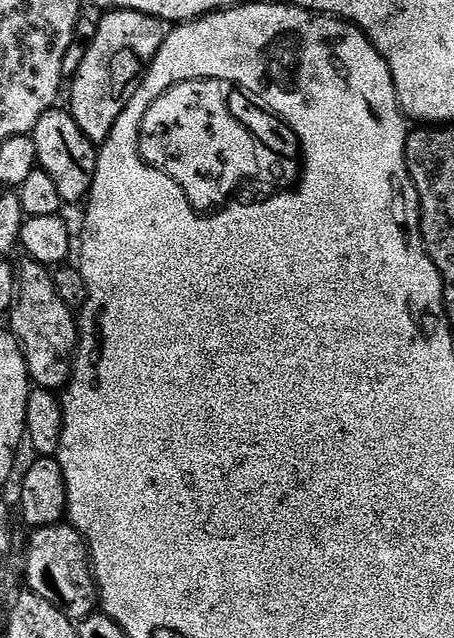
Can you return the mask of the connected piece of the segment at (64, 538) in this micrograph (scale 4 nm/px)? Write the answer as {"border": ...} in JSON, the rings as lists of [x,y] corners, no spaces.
{"border":[[[61,523],[42,527],[31,534],[28,541],[28,558],[24,561],[24,577],[28,580],[27,588],[42,595],[42,599],[55,601],[71,621],[86,620],[91,613],[97,612],[100,603],[100,589],[96,586],[96,574],[92,572],[92,559],[88,555],[88,545],[82,534],[70,523]]]}

